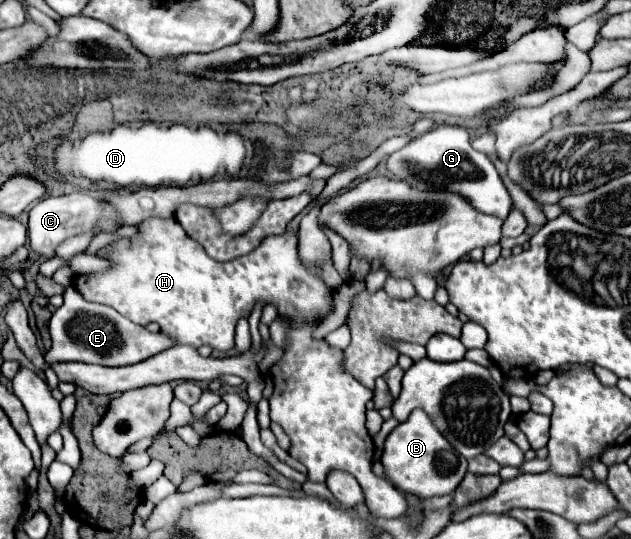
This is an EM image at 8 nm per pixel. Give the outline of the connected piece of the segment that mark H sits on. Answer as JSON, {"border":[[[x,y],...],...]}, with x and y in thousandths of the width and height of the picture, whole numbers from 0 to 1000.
{"border":[[[231,408],[222,419],[222,434],[209,442],[209,464],[184,468],[165,479],[174,479],[184,494],[168,505],[152,508],[130,508],[120,512],[117,531],[120,538],[139,557],[177,568],[193,586],[206,590],[209,597],[231,605],[238,597],[250,597],[257,616],[279,627],[282,638],[301,638],[307,646],[317,646],[323,638],[336,642],[339,649],[360,653],[371,644],[374,597],[384,586],[393,586],[396,575],[409,557],[418,557],[422,564],[434,560],[441,568],[441,579],[453,586],[466,612],[456,623],[460,635],[450,646],[450,660],[441,675],[431,679],[434,698],[434,731],[428,735],[428,776],[431,783],[441,783],[450,801],[463,816],[460,842],[475,853],[488,868],[488,887],[494,894],[513,894],[523,872],[545,872],[564,883],[567,898],[574,902],[577,924],[583,942],[599,961],[634,961],[650,950],[643,924],[609,887],[596,887],[590,879],[590,850],[593,850],[593,820],[577,790],[580,783],[580,746],[590,738],[590,724],[577,720],[571,709],[564,709],[555,694],[545,686],[545,657],[542,649],[523,646],[513,631],[501,635],[494,627],[498,612],[498,583],[520,579],[523,571],[523,534],[504,519],[472,479],[472,438],[469,434],[441,434],[425,438],[418,449],[396,471],[380,475],[368,486],[342,486],[326,475],[323,460],[304,445],[288,419],[273,408]]]}

